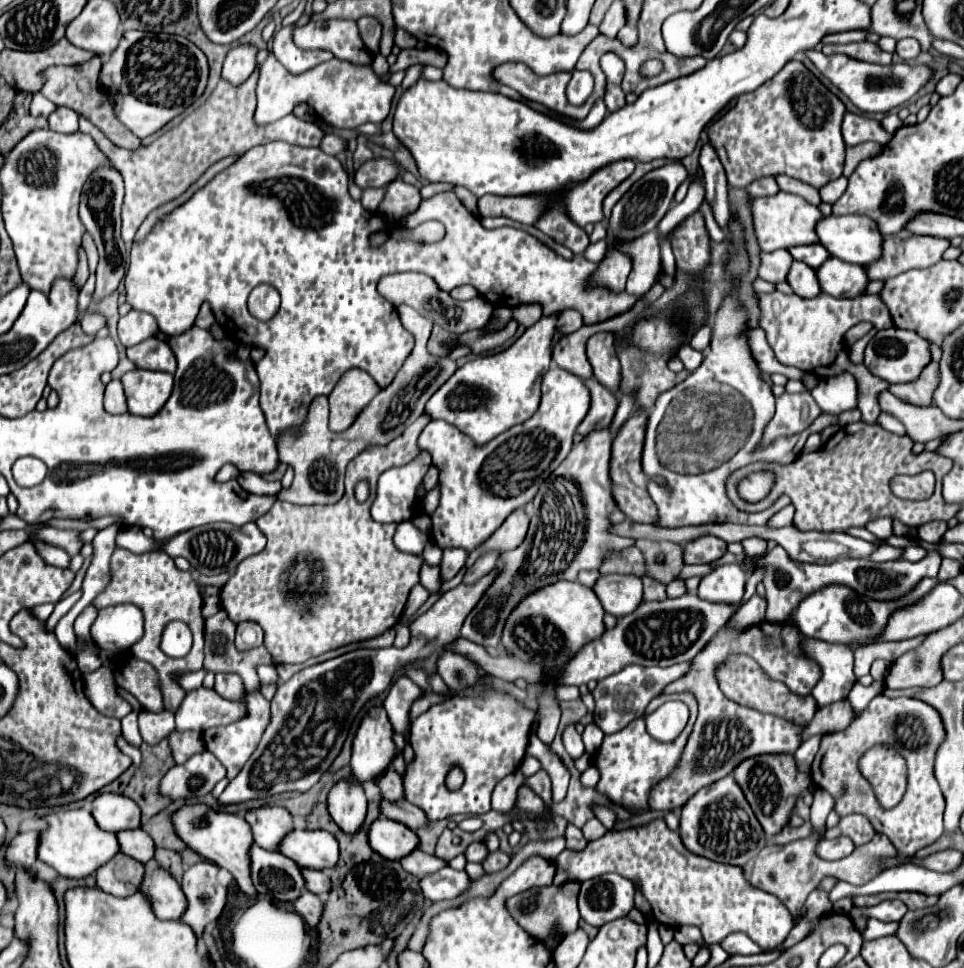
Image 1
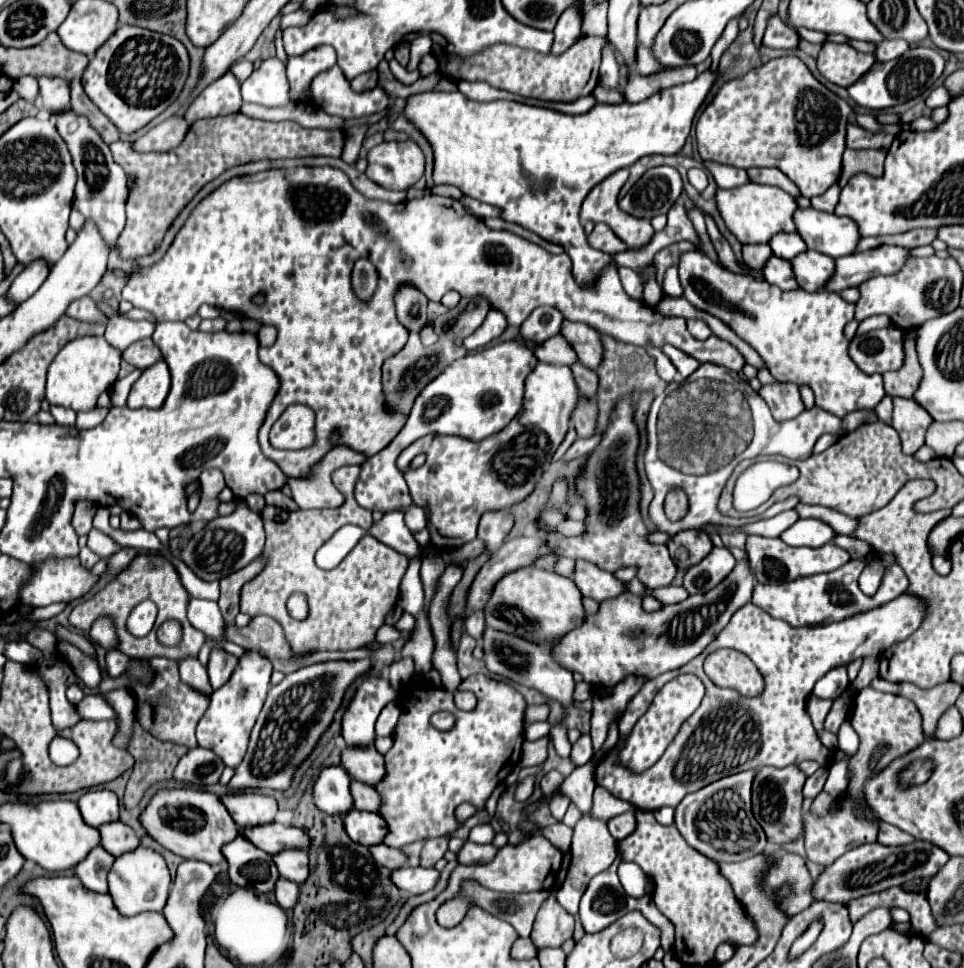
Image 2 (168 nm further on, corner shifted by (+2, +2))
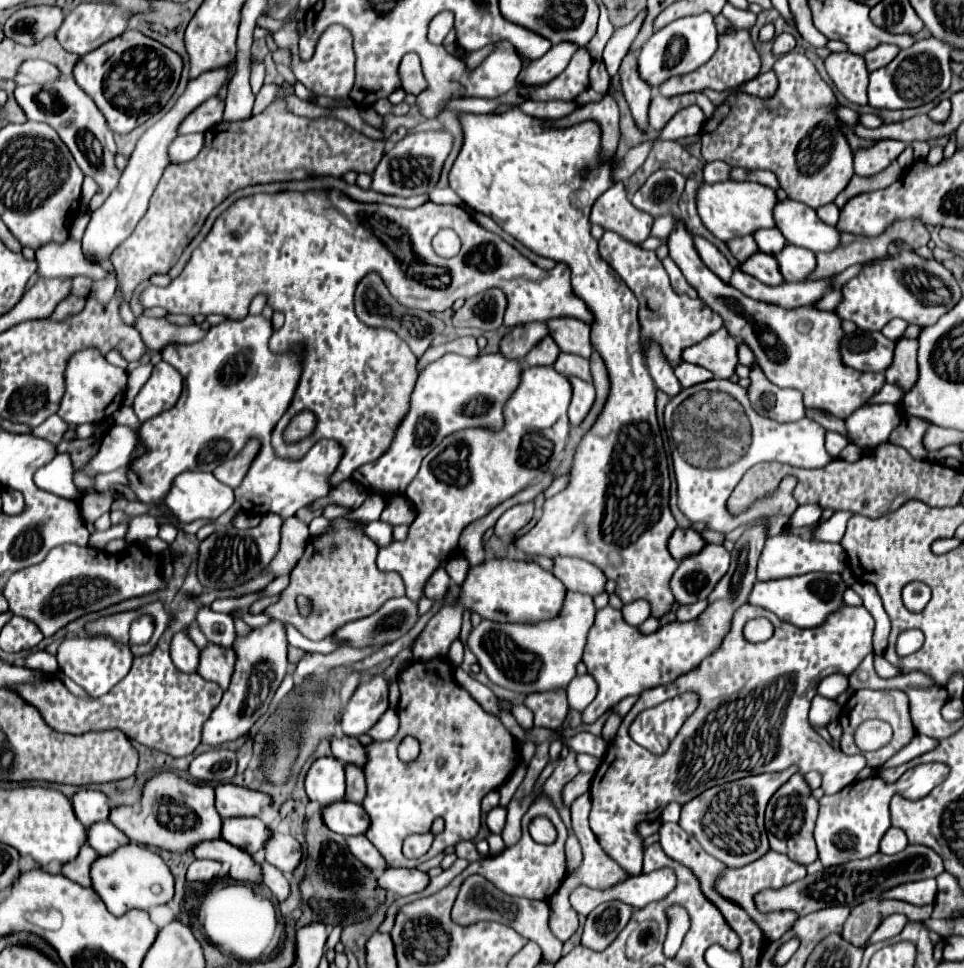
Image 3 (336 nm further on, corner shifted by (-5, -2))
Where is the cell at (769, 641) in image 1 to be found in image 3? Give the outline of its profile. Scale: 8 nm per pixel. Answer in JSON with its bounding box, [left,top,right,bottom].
[590,603,874,875]

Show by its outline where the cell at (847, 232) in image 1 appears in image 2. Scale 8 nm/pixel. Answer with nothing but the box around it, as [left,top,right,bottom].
[793,207,859,259]

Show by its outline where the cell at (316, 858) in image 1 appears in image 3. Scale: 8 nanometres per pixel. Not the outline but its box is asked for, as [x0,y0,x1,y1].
[222,817,272,855]

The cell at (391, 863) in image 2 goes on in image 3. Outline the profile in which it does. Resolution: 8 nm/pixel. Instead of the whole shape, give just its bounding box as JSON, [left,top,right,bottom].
[348,837,388,875]

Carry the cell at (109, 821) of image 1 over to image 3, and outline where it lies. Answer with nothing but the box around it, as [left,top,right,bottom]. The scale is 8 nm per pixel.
[72,789,110,827]

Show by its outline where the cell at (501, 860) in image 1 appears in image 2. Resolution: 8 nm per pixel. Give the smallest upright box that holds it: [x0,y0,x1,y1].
[457,841,497,865]

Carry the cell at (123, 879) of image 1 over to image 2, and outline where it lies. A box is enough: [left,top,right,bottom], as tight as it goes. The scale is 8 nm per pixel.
[75,847,113,893]

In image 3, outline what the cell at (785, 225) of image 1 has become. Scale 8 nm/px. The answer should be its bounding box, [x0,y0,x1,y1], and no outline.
[698,181,778,241]

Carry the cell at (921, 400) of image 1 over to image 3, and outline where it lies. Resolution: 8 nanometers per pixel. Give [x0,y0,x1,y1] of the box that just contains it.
[886,339,918,393]

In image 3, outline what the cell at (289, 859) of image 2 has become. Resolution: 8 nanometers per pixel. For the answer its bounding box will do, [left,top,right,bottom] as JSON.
[266,833,302,875]

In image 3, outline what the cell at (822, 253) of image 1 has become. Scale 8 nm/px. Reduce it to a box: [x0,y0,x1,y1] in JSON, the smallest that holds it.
[754,229,788,255]

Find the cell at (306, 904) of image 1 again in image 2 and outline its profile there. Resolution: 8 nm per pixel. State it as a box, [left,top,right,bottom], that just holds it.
[275,877,299,909]

